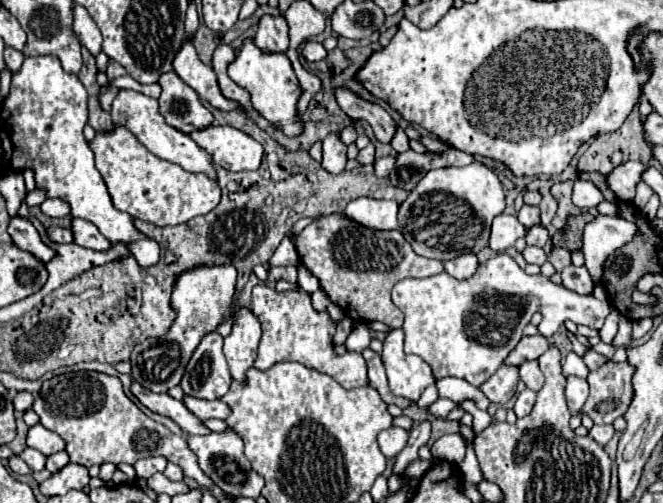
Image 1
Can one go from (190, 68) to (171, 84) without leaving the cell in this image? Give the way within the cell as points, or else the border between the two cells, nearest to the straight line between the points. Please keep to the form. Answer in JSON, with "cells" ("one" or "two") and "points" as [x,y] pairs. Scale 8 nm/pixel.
{"cells":"two","points":[[173,71],[190,88],[193,88],[198,93],[201,101],[205,102],[213,110]]}

